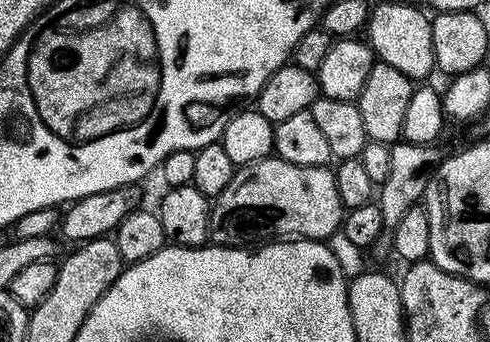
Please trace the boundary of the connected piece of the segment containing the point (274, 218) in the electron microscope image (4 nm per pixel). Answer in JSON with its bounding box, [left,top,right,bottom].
[210,156,345,246]

